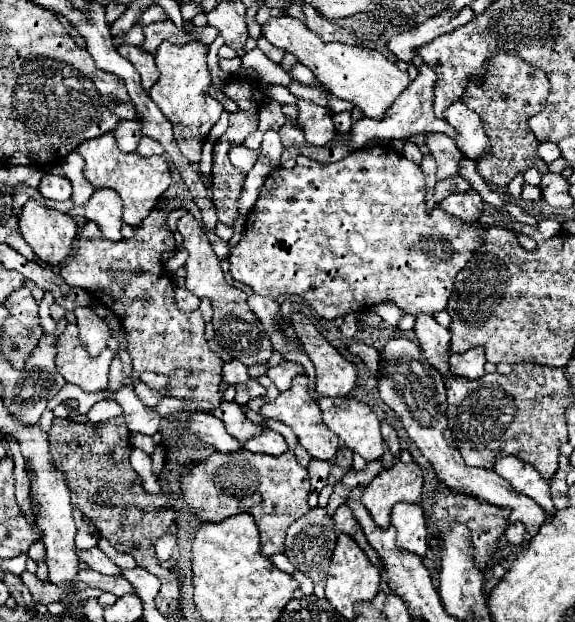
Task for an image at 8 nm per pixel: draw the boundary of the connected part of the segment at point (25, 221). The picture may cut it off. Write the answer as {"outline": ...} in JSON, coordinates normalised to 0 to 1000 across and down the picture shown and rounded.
{"outline":[[[54,318],[37,338],[33,370],[71,421],[106,424],[123,408],[134,357],[120,344],[71,331]]]}

